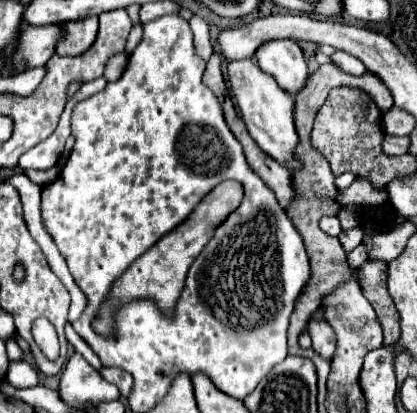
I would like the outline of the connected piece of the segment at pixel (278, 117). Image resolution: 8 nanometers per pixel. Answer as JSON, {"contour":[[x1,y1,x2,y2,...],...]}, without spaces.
{"contour":[[252,57,232,61,228,65,228,81,230,81,230,93,234,95,240,115,242,115,252,139,258,143,258,147,288,169,300,167,300,163,296,159,292,159,294,147,298,145,298,135,294,129,294,117,292,117,294,99,290,97,290,93,280,89,280,85,274,81,274,77,264,73]]}

